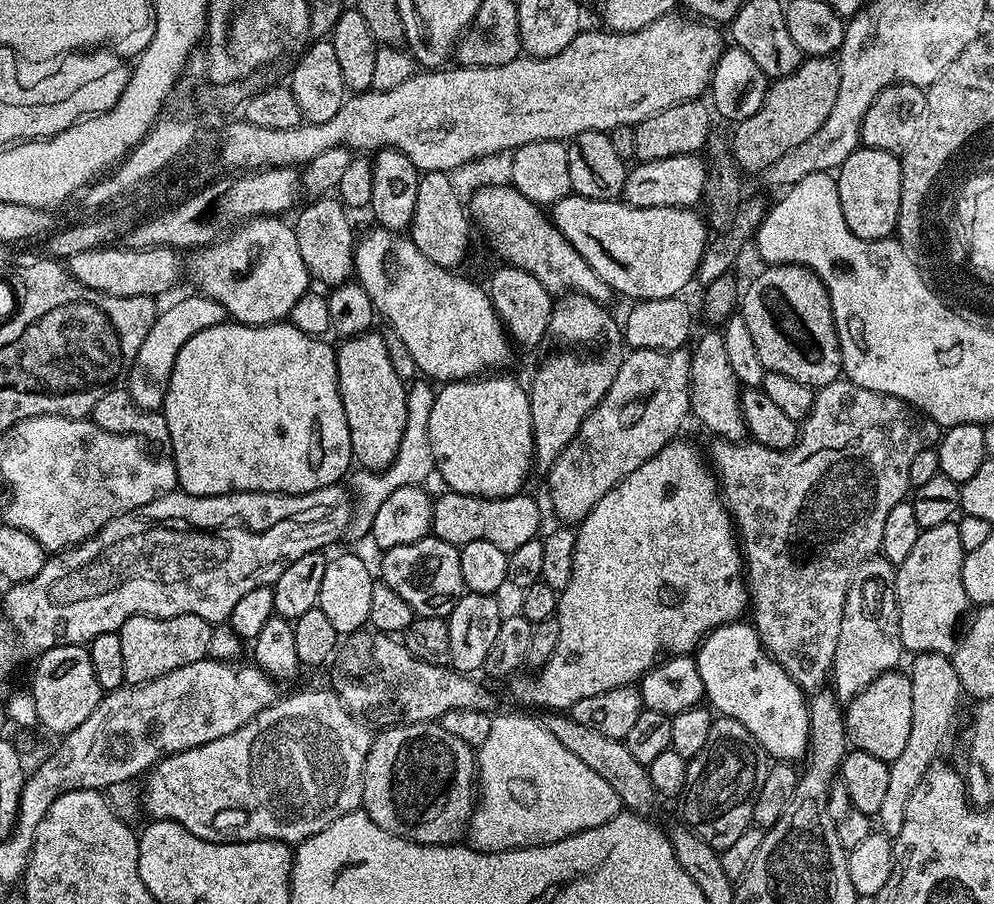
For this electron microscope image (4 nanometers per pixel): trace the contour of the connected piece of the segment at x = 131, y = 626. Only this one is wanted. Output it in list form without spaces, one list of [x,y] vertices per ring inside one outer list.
[[[182,614],[162,618],[161,616],[135,616],[118,629],[122,638],[122,662],[126,669],[126,681],[129,685],[145,684],[154,678],[162,678],[162,674],[170,674],[170,670],[178,670],[178,666],[190,666],[190,662],[198,662],[209,655],[208,647],[214,628],[211,623],[194,614]]]

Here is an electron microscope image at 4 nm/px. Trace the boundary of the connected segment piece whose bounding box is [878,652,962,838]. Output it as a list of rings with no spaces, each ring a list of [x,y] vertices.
[[[922,652],[910,669],[912,677],[912,701],[910,702],[910,734],[906,747],[898,758],[890,761],[890,783],[887,784],[886,795],[882,801],[882,810],[878,817],[879,831],[885,836],[894,838],[898,830],[902,830],[902,822],[906,814],[906,802],[910,802],[910,794],[919,784],[924,783],[928,769],[937,763],[940,751],[952,732],[952,723],[956,720],[956,707],[960,704],[962,689],[958,682],[958,674],[954,670],[951,659],[942,654]]]

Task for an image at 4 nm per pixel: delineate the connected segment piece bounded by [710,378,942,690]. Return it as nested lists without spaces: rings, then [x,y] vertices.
[[[847,378],[830,382],[825,388],[816,392],[816,400],[812,404],[810,414],[799,425],[794,446],[786,450],[774,450],[755,442],[737,442],[734,440],[713,439],[710,467],[718,481],[719,491],[734,521],[738,533],[738,543],[744,558],[743,571],[746,573],[746,588],[750,593],[750,623],[756,629],[758,638],[764,643],[768,655],[780,665],[780,668],[796,685],[805,690],[819,690],[829,683],[834,650],[838,646],[838,634],[842,634],[842,610],[846,606],[846,594],[858,566],[864,560],[870,560],[880,552],[882,530],[886,526],[886,518],[890,510],[898,506],[909,495],[910,462],[927,448],[935,448],[940,443],[941,425],[936,424],[929,416],[916,411],[911,404],[896,396],[888,396],[884,392],[866,390],[852,383]]]

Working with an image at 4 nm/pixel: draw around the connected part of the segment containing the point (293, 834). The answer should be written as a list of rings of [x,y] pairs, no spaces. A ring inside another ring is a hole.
[[[331,690],[296,692],[277,699],[234,734],[206,742],[201,748],[174,752],[160,761],[143,777],[142,804],[152,820],[173,820],[190,834],[204,836],[206,830],[223,812],[241,812],[244,824],[236,830],[235,839],[281,840],[295,846],[300,841],[326,830],[342,814],[357,811],[363,805],[362,786],[366,754],[373,733],[345,708],[340,697]]]

